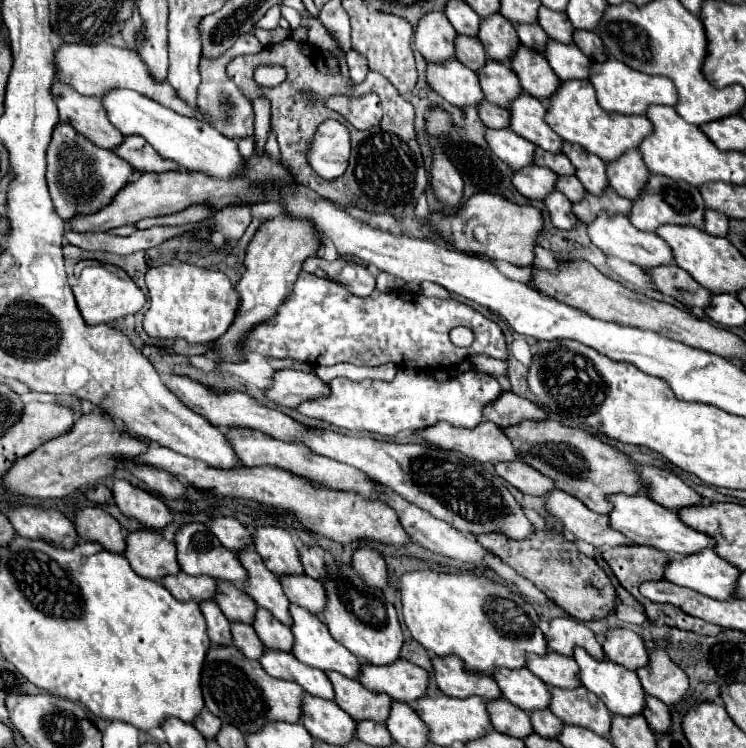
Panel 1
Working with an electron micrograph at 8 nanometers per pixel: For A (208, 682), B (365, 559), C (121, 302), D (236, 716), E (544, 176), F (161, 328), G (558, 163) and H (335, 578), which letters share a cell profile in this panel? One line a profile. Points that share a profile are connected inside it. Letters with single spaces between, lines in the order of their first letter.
A D
B
C
E
F
G
H

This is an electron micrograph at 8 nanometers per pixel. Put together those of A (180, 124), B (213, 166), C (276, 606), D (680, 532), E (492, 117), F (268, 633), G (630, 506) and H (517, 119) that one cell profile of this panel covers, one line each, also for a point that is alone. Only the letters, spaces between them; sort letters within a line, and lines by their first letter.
A B
C
D G
E
F
H

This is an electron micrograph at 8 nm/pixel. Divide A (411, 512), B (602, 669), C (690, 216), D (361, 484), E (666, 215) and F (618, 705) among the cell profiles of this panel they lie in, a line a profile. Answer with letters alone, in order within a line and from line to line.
A
B F
C E
D

